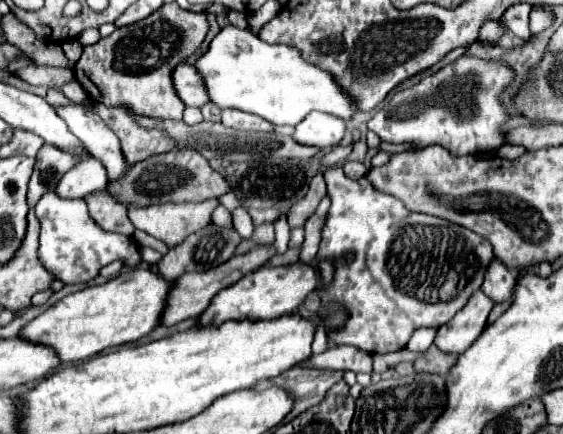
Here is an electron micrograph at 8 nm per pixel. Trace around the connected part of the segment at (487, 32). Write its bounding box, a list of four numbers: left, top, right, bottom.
[478,20,506,44]

